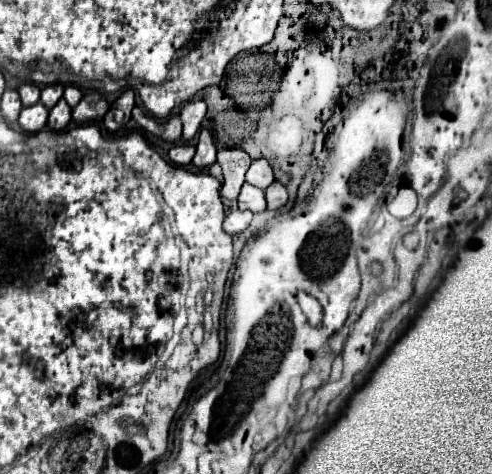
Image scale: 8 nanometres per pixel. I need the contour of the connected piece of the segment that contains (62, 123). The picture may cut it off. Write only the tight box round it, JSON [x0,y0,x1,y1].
[48,99,72,131]

